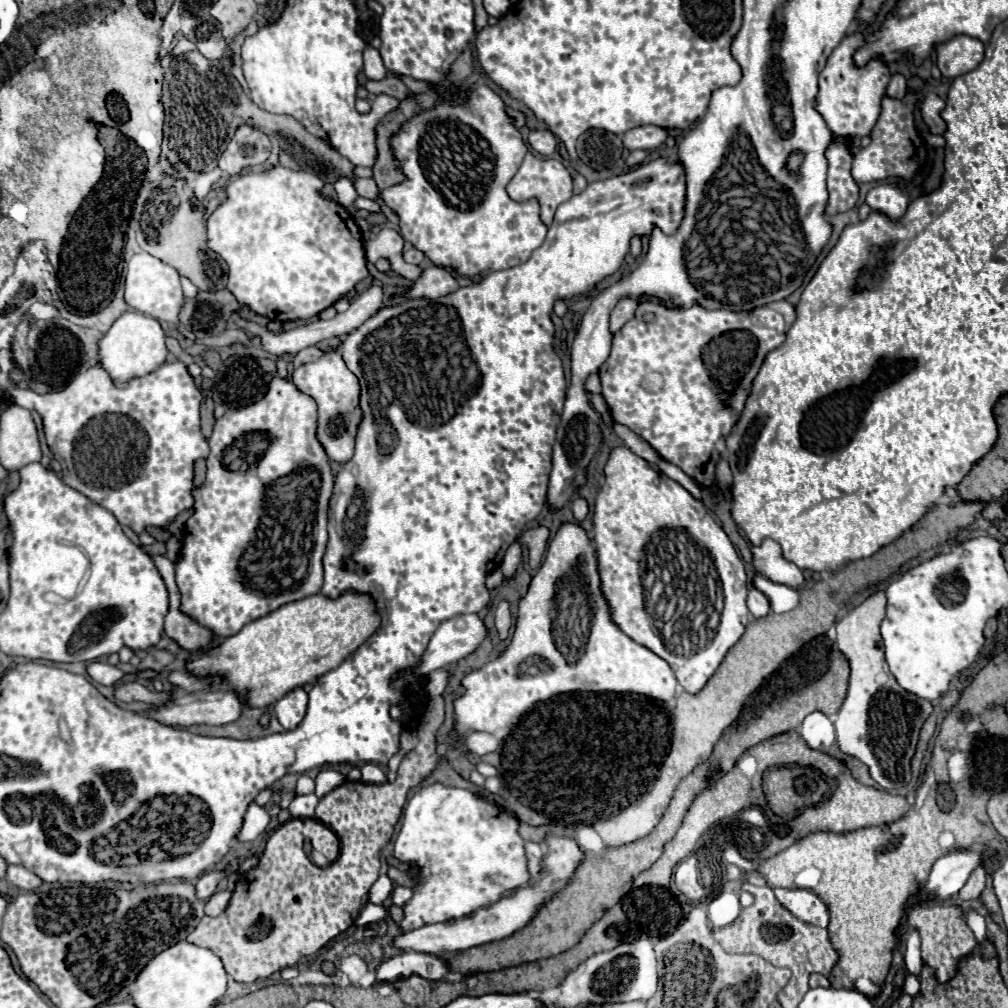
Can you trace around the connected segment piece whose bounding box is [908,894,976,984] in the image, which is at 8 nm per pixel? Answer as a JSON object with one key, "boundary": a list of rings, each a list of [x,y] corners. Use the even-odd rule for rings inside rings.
{"boundary":[[[928,894],[926,906],[916,906],[908,912],[908,926],[920,932],[922,942],[922,960],[926,966],[934,970],[934,978],[938,984],[948,984],[952,976],[956,976],[960,962],[970,958],[976,948],[976,938],[964,918],[966,908],[960,904],[942,904],[938,896]]]}

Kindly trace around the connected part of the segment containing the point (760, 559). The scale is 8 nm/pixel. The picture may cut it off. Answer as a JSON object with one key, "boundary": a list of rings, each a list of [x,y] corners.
{"boundary":[[[764,540],[762,546],[750,544],[750,550],[754,554],[754,568],[772,582],[786,584],[790,588],[800,588],[804,584],[802,570],[782,558],[780,546],[774,540]]]}

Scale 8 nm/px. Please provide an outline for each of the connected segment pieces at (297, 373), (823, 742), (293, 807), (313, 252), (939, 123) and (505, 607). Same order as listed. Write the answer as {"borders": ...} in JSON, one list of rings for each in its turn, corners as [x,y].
{"borders":[[[[330,352],[330,354],[322,354],[316,362],[296,368],[292,372],[292,382],[318,402],[318,438],[324,450],[328,452],[330,460],[336,460],[340,464],[348,462],[354,452],[354,436],[362,418],[358,406],[360,386],[356,376],[346,368],[338,352]]],[[[822,712],[808,714],[798,732],[804,738],[804,742],[818,752],[828,752],[828,748],[834,744],[836,738],[830,718],[826,718]]],[[[308,794],[308,796],[296,796],[290,804],[290,814],[292,818],[314,818],[314,808],[318,804],[316,794]]],[[[284,166],[260,174],[250,172],[226,186],[226,202],[208,218],[208,246],[228,264],[228,290],[240,304],[270,320],[312,318],[368,276],[360,228],[344,206],[320,196],[322,186],[324,182],[310,182],[310,174]]],[[[928,92],[920,104],[920,114],[924,124],[930,128],[932,134],[944,134],[946,124],[940,118],[940,110],[944,108],[944,100],[938,98],[934,92]]],[[[503,600],[498,604],[495,613],[495,624],[501,640],[507,639],[512,623],[509,606],[510,604]]]]}

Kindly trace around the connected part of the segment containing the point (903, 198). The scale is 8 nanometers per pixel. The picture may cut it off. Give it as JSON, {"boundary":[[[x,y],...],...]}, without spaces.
{"boundary":[[[884,184],[876,186],[868,192],[866,202],[870,208],[888,214],[892,220],[898,220],[908,208],[908,196],[898,184]]]}

